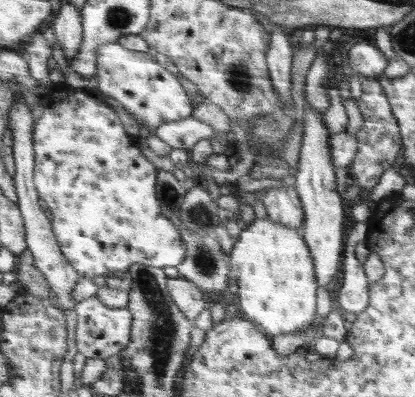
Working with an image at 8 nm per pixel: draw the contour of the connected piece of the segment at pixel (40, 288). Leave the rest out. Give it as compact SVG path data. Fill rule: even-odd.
M29 249L19 255L16 272L27 291L40 297L51 297L52 287L46 274L37 266L35 255Z

